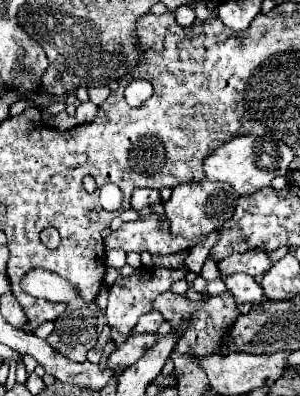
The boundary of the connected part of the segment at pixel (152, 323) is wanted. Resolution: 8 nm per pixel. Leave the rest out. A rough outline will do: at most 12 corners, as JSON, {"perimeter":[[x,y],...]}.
{"perimeter":[[149,311],[135,325],[137,333],[157,333],[163,315]]}

